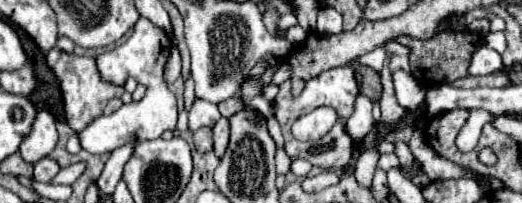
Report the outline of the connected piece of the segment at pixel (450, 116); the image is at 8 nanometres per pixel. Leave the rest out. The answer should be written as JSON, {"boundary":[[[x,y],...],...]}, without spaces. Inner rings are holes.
{"boundary":[[[451,110],[437,118],[433,118],[425,130],[427,142],[435,148],[435,152],[461,168],[471,168],[471,152],[461,152],[457,146],[453,146],[459,130],[467,122],[467,110]]]}

